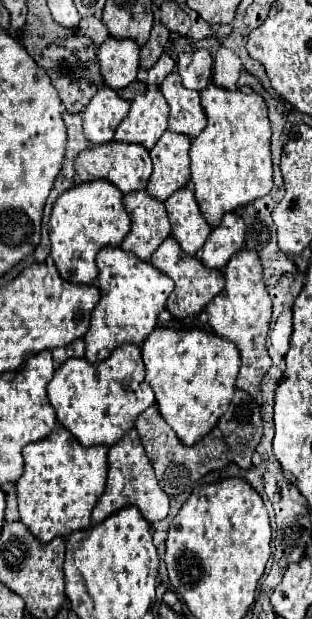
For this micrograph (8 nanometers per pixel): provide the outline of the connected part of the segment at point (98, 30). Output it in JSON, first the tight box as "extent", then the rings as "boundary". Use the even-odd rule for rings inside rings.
{"extent":[78,17,110,45],"boundary":[[[82,17],[78,29],[80,29],[86,37],[90,37],[90,39],[94,41],[94,45],[102,45],[102,43],[110,37],[106,25],[104,25],[98,17]]]}

